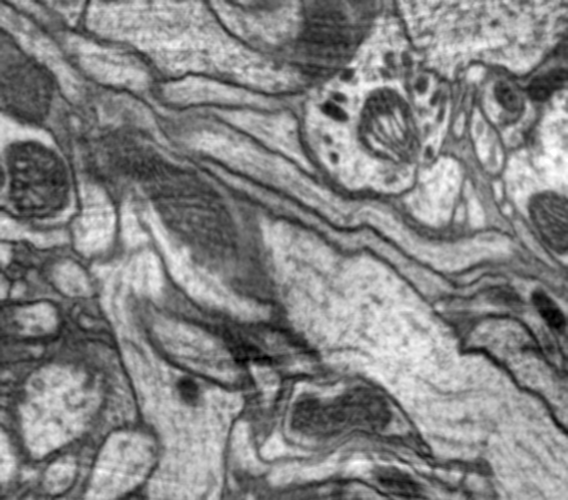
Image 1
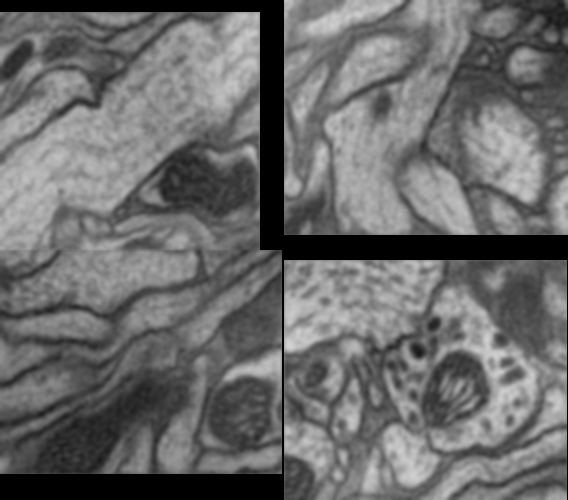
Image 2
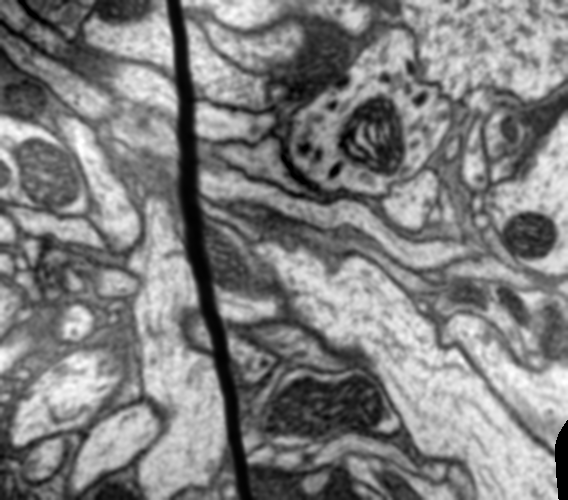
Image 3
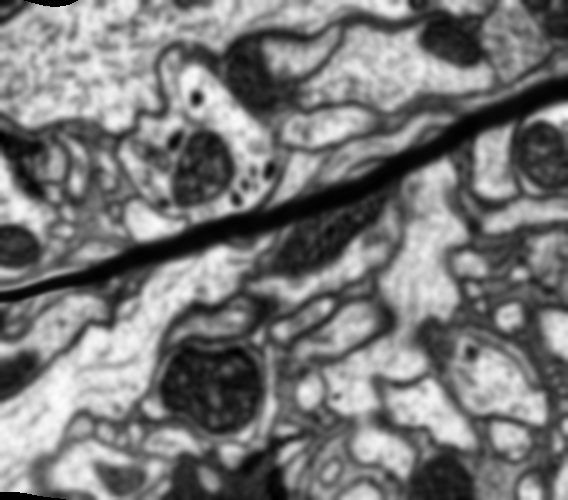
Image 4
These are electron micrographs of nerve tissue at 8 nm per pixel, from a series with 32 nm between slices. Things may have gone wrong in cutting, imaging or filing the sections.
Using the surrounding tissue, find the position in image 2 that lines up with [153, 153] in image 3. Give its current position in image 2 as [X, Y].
[144, 376]

